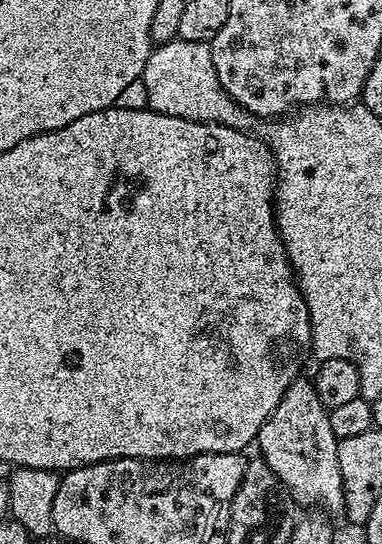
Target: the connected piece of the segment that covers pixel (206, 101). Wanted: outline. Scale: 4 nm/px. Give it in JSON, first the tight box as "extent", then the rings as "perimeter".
{"extent":[142,37,245,127],"perimeter":[[[176,37],[169,43],[158,44],[147,59],[147,64],[143,66],[142,83],[147,90],[146,106],[162,115],[176,115],[182,119],[191,119],[195,123],[223,123],[226,127],[239,127],[242,119],[245,119],[243,108],[231,100],[231,96],[221,85],[211,60],[210,46],[206,43],[194,43]]]}

